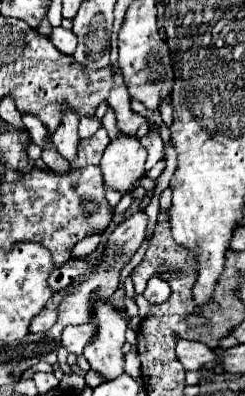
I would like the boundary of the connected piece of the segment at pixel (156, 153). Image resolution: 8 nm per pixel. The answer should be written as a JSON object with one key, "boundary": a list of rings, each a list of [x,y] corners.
{"boundary":[[[154,133],[150,137],[148,135],[142,137],[140,145],[148,151],[148,161],[146,161],[146,171],[148,171],[148,169],[152,169],[164,157],[164,141],[160,139],[158,133]]]}

